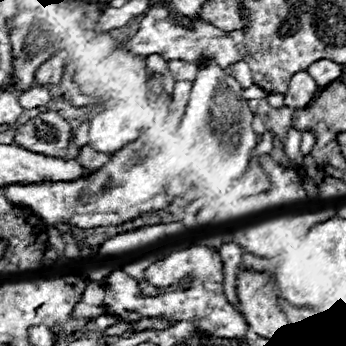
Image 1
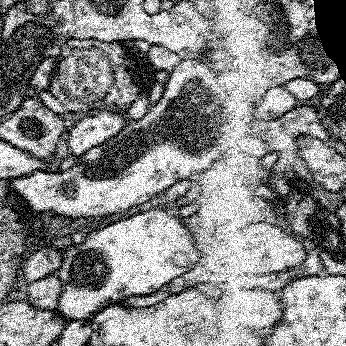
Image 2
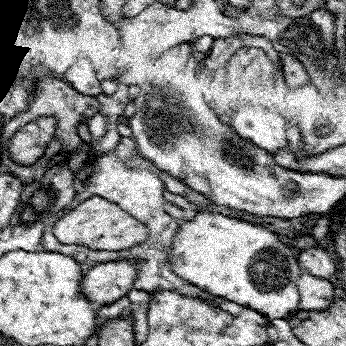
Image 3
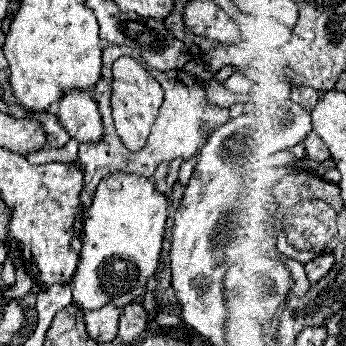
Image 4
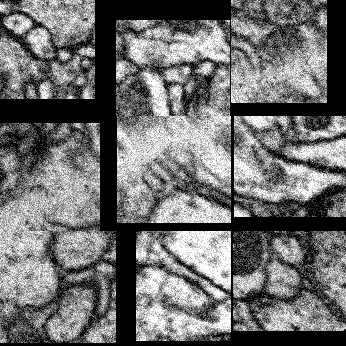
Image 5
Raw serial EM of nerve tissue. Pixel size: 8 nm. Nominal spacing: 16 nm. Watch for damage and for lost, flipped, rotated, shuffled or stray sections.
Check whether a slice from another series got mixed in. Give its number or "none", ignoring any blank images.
none

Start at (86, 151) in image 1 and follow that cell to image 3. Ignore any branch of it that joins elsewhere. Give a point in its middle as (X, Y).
(288, 159)

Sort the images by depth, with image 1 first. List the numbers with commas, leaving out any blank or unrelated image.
1, 5, 3, 4, 2

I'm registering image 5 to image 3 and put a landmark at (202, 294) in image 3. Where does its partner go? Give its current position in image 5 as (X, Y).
(189, 273)

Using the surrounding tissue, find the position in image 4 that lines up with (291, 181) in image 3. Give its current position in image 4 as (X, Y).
(211, 283)

